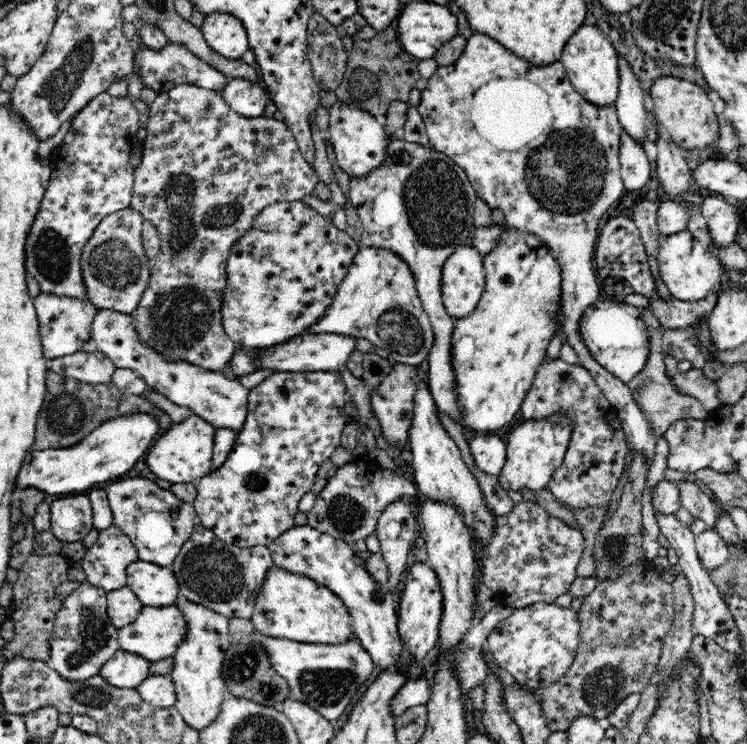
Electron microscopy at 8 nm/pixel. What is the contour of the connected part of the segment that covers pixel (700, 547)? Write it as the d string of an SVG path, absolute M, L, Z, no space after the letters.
M715 528L696 535L695 548L702 567L709 572L721 568L729 558L729 546Z

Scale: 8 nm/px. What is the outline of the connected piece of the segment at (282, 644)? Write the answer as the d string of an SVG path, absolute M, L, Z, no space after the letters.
M262 634L254 636L250 643L264 645L272 667L288 681L291 696L296 701L312 707L324 718L335 722L346 708L358 698L360 688L374 676L376 665L370 653L355 635L343 643L305 643L288 639L276 639Z

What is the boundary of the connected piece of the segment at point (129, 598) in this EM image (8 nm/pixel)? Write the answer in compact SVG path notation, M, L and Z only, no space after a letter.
M128 586L107 594L107 613L110 623L120 629L136 621L143 604Z

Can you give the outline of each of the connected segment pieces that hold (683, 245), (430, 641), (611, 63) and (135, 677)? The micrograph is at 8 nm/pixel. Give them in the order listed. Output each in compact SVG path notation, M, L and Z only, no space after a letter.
M687 230L663 236L659 245L656 255L659 275L671 296L692 302L706 298L724 273L724 267L712 249Z
M416 562L408 577L406 577L406 588L400 598L399 634L406 647L406 651L412 655L412 663L421 661L422 658L432 650L439 640L440 622L444 612L444 594L436 572L424 562Z
M580 26L576 34L566 42L559 60L564 66L570 83L584 101L596 107L614 107L619 96L620 71L618 71L618 53L612 42L608 42L606 34L602 34L596 26Z
M120 650L104 663L99 675L115 688L137 689L137 686L150 674L148 671L150 663L151 661L137 654Z

